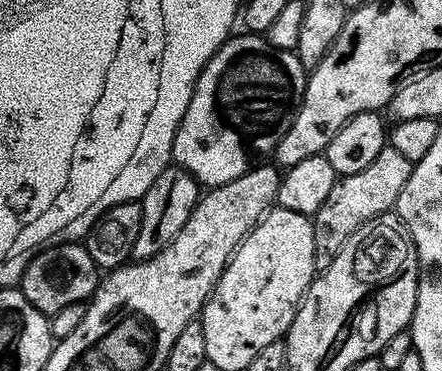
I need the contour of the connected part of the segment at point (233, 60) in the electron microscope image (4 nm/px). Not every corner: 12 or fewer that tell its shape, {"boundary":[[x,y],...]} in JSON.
{"boundary":[[261,34],[200,72],[173,161],[202,188],[269,159],[308,71]]}

